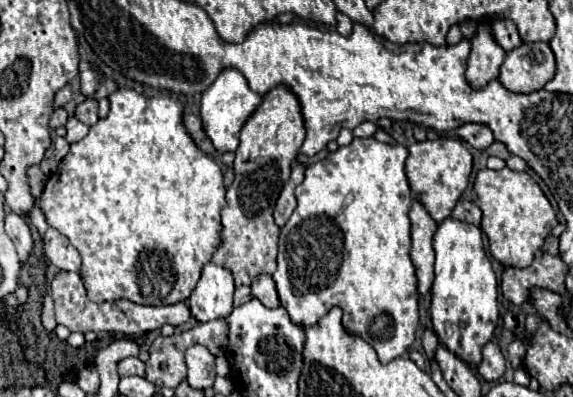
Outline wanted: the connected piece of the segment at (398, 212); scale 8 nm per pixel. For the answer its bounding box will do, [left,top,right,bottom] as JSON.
[272,138,418,364]

